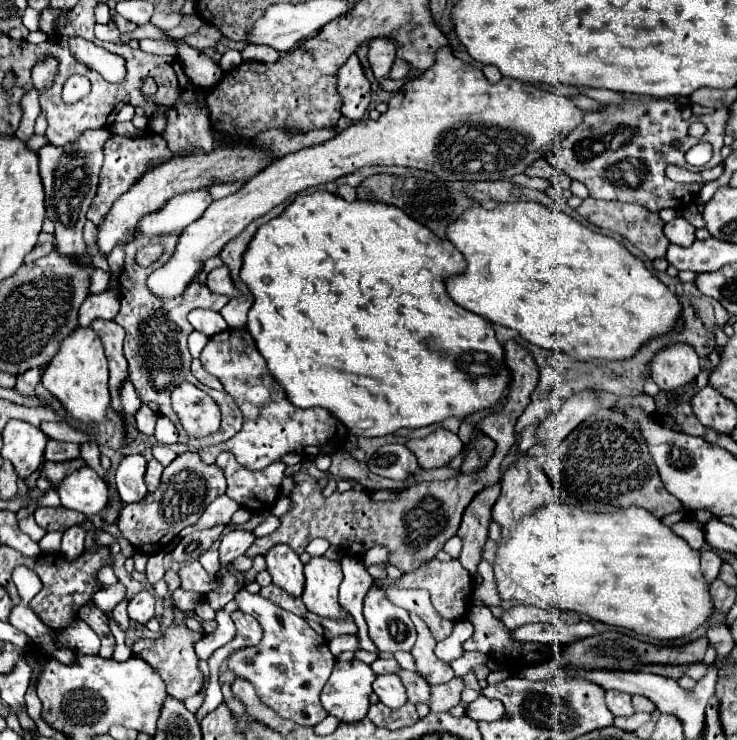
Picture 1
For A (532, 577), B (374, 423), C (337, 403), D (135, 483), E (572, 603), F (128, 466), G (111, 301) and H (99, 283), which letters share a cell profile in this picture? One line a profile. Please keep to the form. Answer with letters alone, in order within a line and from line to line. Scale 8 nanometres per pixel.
A E
B C
D F
G
H

